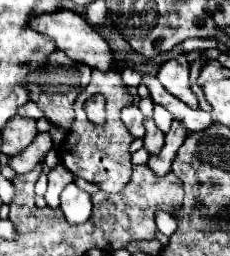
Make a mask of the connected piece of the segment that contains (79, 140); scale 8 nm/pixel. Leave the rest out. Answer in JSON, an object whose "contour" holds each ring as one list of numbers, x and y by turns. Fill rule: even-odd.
{"contour":[[92,70,90,84,78,94,78,98,74,102,74,110,76,110,74,124,58,148,62,164,74,176,80,176,80,178,96,184,104,192,120,192,128,184,130,174,132,174,132,162,130,162,132,134,126,130,126,126,120,120,120,108,130,104,130,102,132,102,132,96,128,96,126,86,124,86,124,82,116,70,110,70,106,74,102,74,100,70],[96,92,104,94,104,98,106,98,106,122,104,122,104,126,94,126,86,118,84,108,82,108,86,98,90,98]]}

